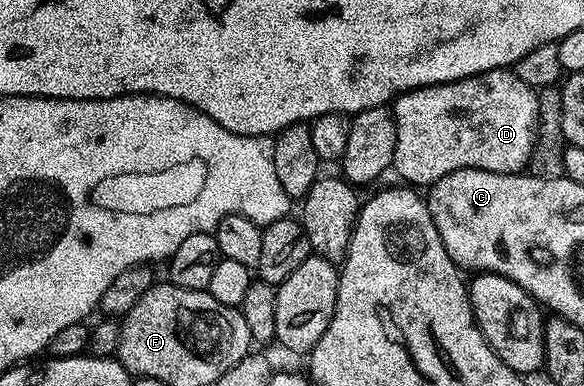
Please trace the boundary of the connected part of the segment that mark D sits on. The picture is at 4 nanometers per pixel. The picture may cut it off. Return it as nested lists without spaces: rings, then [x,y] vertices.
[[[506,68],[478,72],[476,76],[448,84],[413,88],[396,96],[393,101],[393,115],[397,126],[393,172],[403,179],[400,181],[411,186],[434,186],[441,178],[445,178],[445,174],[456,172],[459,168],[480,168],[506,176],[522,173],[528,167],[540,113],[536,89],[521,82],[514,70]]]

